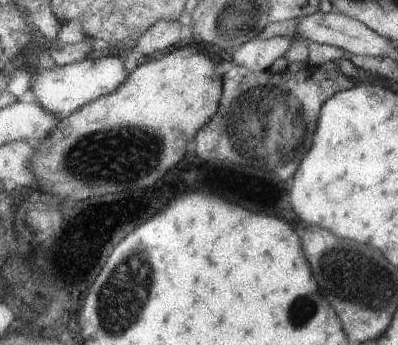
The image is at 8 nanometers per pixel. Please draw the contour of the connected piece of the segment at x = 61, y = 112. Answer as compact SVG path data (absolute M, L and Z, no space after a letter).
M102 57L98 59L84 58L53 69L36 66L33 68L33 81L30 90L37 103L59 120L69 117L80 107L95 101L98 97L113 93L121 85L128 72L124 67L125 59L119 57Z

